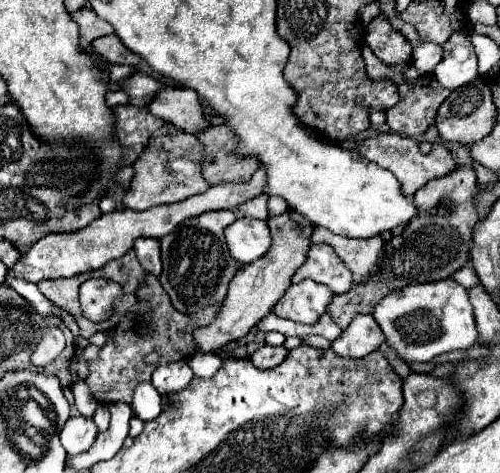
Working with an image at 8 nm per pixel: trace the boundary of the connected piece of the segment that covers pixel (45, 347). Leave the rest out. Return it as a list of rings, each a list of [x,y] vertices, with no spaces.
[[[56,327],[49,328],[32,354],[31,362],[36,367],[44,367],[46,364],[53,362],[65,346],[66,340],[63,332]]]

